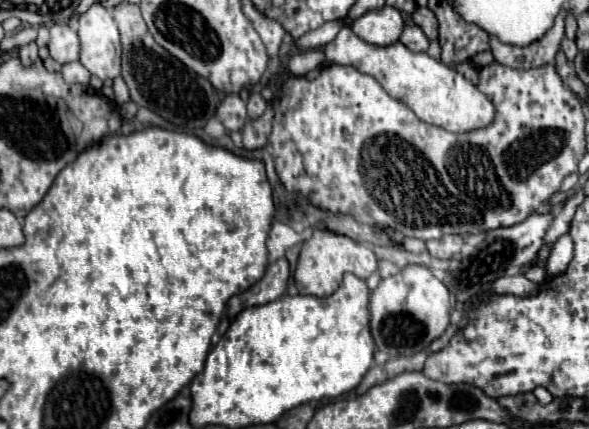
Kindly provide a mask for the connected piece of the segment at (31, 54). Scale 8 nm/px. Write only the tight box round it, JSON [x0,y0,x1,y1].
[18,41,39,67]

